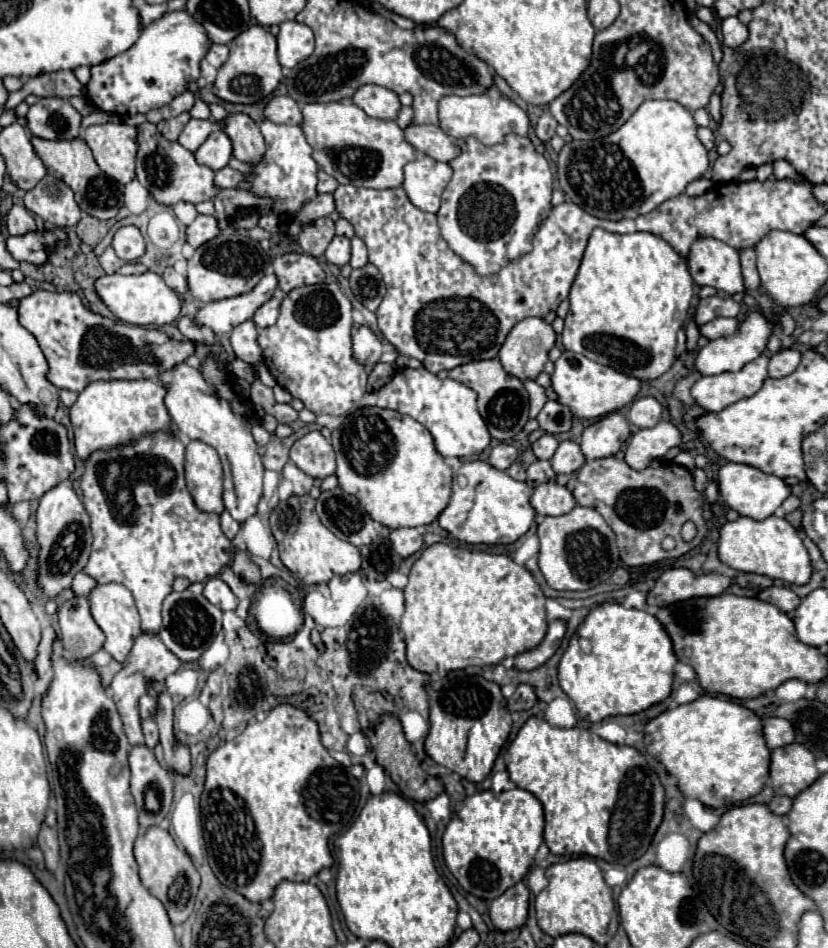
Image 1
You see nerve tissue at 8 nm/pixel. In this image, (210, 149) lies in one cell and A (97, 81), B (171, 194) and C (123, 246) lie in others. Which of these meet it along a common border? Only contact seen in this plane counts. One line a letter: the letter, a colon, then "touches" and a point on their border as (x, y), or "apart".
A: apart
B: touches (201, 164)
C: apart

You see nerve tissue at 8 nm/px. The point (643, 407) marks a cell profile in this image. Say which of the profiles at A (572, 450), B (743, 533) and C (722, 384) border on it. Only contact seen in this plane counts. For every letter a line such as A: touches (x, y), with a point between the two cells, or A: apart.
A: apart
B: apart
C: apart

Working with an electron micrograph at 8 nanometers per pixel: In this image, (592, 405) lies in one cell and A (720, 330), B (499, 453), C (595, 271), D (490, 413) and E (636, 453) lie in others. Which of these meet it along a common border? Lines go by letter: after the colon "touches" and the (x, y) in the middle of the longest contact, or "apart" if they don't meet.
A: apart
B: apart
C: touches (602, 364)
D: apart
E: apart

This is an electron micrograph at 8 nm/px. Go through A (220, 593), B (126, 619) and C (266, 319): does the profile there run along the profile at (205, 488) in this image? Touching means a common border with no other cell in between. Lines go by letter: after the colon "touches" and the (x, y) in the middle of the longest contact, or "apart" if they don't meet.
A: apart
B: apart
C: apart

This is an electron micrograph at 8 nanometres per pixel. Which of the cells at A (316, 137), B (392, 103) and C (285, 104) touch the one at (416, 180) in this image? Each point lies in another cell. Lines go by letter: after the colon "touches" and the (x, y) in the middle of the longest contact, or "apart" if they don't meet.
A: touches (403, 168)
B: apart
C: apart

